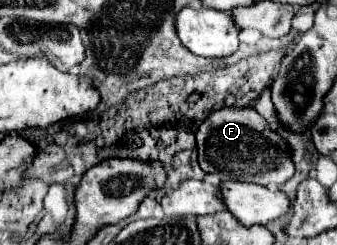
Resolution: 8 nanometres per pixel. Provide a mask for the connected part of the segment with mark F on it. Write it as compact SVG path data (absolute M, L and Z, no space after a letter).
M221 107L215 113L211 113L199 125L199 129L195 133L201 169L205 173L215 173L221 181L249 181L249 183L257 183L257 185L281 185L281 183L285 183L295 173L291 153L289 153L287 143L279 135L269 133L269 137L265 137L267 125L269 123L259 113L255 113L255 109L251 109L251 107Z

